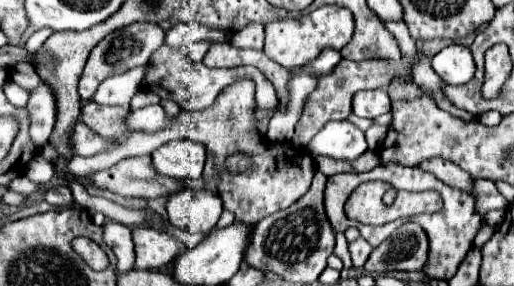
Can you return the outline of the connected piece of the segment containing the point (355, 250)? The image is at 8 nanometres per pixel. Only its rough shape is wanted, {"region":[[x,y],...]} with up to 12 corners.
{"region":[[366,239],[350,243],[354,267],[364,267],[372,247]]}

